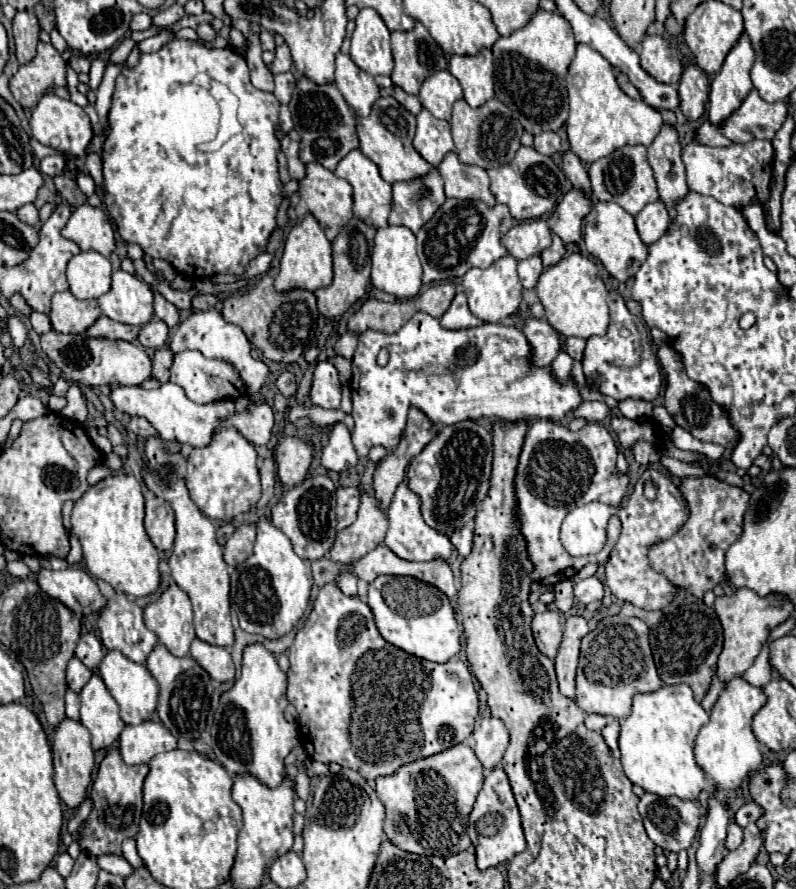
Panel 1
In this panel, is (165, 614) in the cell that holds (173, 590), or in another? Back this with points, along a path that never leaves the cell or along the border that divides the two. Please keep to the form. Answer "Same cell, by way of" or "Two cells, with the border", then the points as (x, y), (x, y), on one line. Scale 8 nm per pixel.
Same cell, by way of (167, 598)

